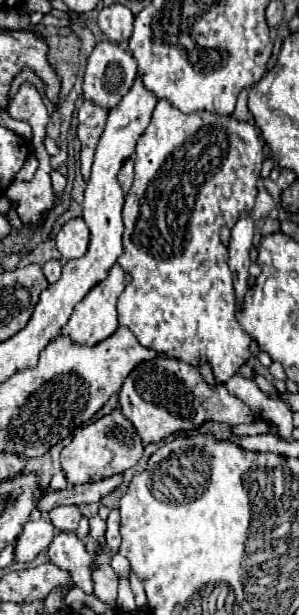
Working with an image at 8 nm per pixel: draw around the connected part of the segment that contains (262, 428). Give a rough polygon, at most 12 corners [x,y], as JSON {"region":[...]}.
{"region":[[258,419],[235,425],[236,435],[254,436],[268,432],[267,422]]}

